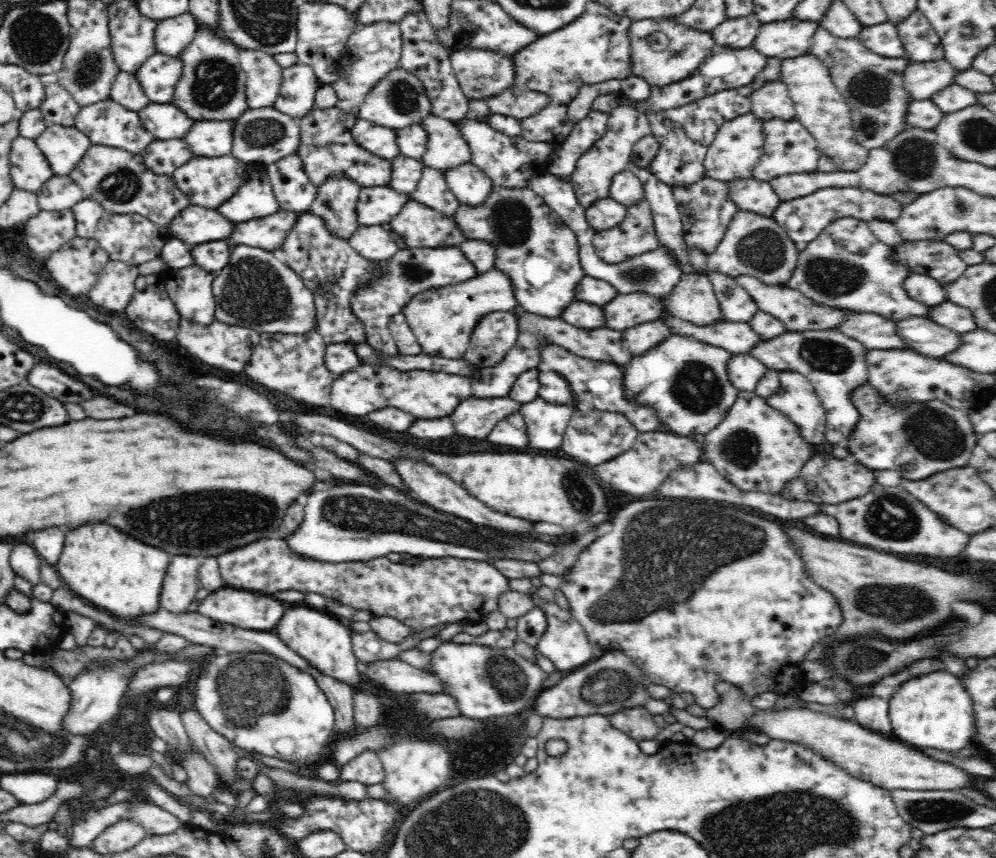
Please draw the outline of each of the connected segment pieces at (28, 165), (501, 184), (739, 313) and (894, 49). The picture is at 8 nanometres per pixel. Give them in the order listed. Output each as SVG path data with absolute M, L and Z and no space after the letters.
M22 136L12 140L10 174L15 188L37 192L55 174L35 140Z
M466 116L454 124L470 147L471 163L487 174L494 188L528 189L532 178L547 172L549 157L554 152L554 145L530 142L521 135L515 138L506 136L477 117L468 118Z
M710 271L708 277L722 308L724 321L749 323L759 312L749 292L743 289L734 277L716 271Z
M883 22L872 26L863 26L858 37L866 48L886 58L904 58L905 50L898 36L896 25Z

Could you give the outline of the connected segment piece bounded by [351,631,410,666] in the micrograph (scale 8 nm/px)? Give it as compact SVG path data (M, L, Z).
M374 631L354 633L351 636L352 649L356 659L362 664L372 664L378 660L398 659L398 653L404 651L409 641L389 643L380 638Z

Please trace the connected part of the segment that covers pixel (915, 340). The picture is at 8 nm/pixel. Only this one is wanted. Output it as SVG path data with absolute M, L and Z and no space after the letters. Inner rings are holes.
M910 316L896 324L896 332L906 343L906 348L932 358L943 358L954 352L962 342L960 333L926 318Z

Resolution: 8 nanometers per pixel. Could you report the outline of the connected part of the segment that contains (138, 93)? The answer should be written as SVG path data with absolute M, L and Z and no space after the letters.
M120 71L116 75L109 98L137 113L151 103L136 75L124 71Z

